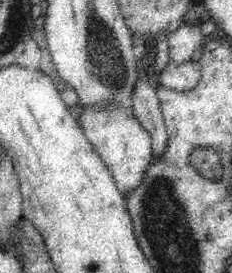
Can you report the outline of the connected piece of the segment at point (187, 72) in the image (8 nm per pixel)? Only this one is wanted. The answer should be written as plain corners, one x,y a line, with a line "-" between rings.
187,61
184,65
177,66
167,63
164,71
159,76
159,85
167,87
169,90
182,93
195,90
202,79
201,61

